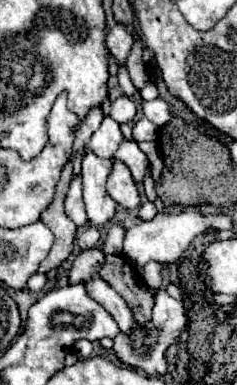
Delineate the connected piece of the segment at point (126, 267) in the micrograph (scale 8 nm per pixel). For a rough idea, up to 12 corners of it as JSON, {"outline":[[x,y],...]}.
{"outline":[[107,255],[99,277],[125,299],[139,325],[155,295],[123,255]]}

